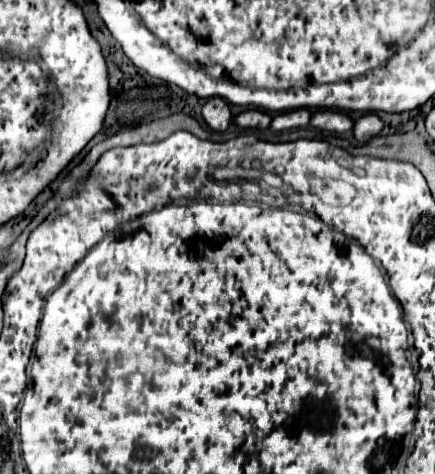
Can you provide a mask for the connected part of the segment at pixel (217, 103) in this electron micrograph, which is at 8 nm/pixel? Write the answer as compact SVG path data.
M214 97L214 99L210 99L204 105L202 117L210 125L210 129L214 129L214 131L226 131L226 127L230 125L230 119L232 119L230 105L224 99Z

